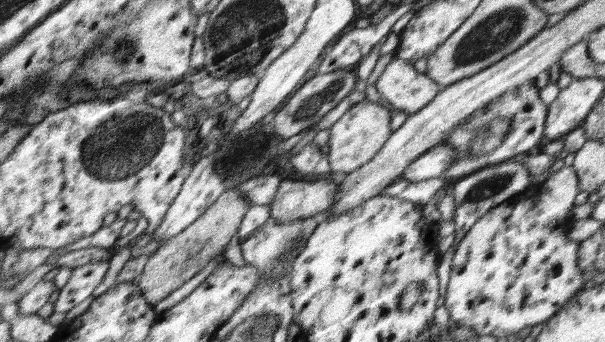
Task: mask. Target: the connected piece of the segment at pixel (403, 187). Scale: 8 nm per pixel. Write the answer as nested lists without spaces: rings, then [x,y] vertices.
[[[442,176],[438,178],[429,178],[418,182],[410,182],[406,180],[391,183],[386,187],[380,195],[390,195],[392,197],[400,197],[402,200],[410,201],[411,203],[420,203],[425,205],[434,201],[434,197],[438,190],[447,188],[449,182]]]

